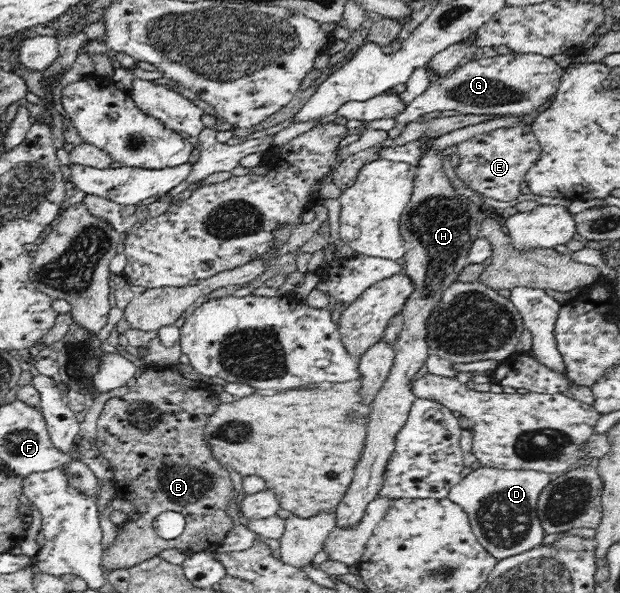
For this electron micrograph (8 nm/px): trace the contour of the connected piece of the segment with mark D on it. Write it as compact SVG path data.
M480 467L452 486L447 497L467 512L475 537L499 561L542 544L546 534L535 510L539 494L549 482L550 476L544 472Z

